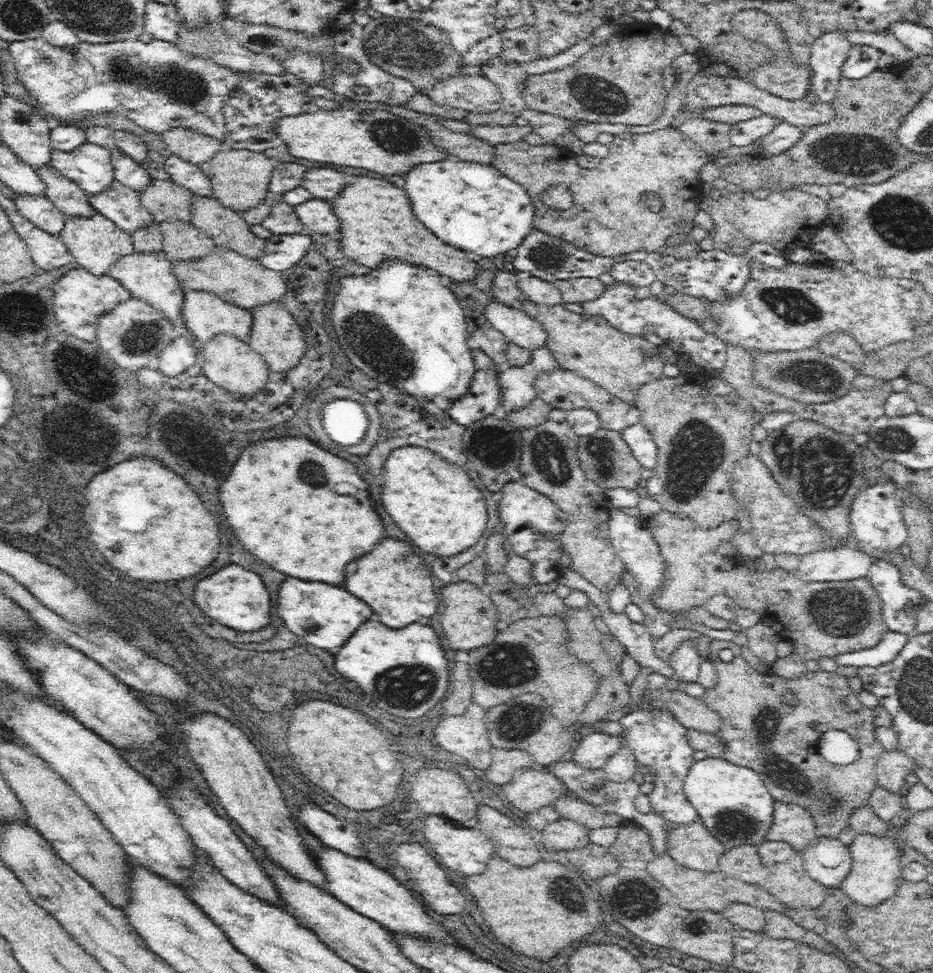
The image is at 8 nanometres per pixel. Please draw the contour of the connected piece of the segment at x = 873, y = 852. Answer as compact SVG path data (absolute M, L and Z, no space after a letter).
M856 833L849 851L852 859L851 870L841 886L850 895L851 900L871 905L895 894L903 878L905 863L900 859L902 852L890 833Z

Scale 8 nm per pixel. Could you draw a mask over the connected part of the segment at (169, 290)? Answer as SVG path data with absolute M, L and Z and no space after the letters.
M134 249L126 256L116 259L108 267L108 273L118 279L122 286L130 289L131 294L148 300L154 307L162 309L172 322L180 323L179 306L182 302L183 290L177 287L176 279L171 275L170 263L171 260L162 250L141 252Z

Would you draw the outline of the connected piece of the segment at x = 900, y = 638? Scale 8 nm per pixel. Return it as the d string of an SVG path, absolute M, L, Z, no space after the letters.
M888 631L883 640L873 648L856 652L844 652L832 657L838 666L876 666L894 660L906 644L908 636L901 632Z

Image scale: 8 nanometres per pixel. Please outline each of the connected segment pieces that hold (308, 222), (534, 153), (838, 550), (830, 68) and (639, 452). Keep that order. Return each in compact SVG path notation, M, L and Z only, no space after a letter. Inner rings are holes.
M310 197L308 200L294 205L293 209L306 232L332 234L338 230L338 219L332 214L325 200Z
M674 124L673 126L666 128L665 130L652 132L652 133L639 133L637 131L627 130L623 134L618 134L614 136L614 140L607 144L608 154L605 158L600 160L597 168L592 168L592 170L586 170L580 168L572 154L568 152L562 152L560 147L553 145L544 144L542 146L532 146L524 141L519 141L518 143L506 143L506 144L496 144L493 146L492 160L490 160L489 166L496 168L500 173L504 174L508 179L513 180L520 184L523 189L529 194L532 206L533 215L532 220L534 226L541 228L542 230L553 234L553 236L560 236L566 241L573 243L577 248L589 252L590 254L598 256L611 256L620 255L621 253L630 253L634 251L646 250L660 253L662 255L673 256L676 260L692 260L702 252L700 244L692 238L692 227L697 223L698 212L700 212L700 200L704 193L702 188L704 188L704 183L700 178L700 171L702 167L712 160L712 157L708 155L708 152L702 148L702 145L698 142L692 141L690 138L686 137ZM552 183L562 183L566 184L570 189L571 195L573 196L573 206L568 211L558 211L554 209L546 208L538 200L538 193L546 186ZM648 198L656 198L660 202L660 208L654 210L654 206L648 204Z
M836 546L808 554L798 567L805 580L852 580L867 576L876 556L854 546Z
M830 29L814 39L809 58L811 85L820 101L833 103L841 66L853 46L846 29Z
M640 422L625 426L619 432L619 437L630 447L631 453L642 468L651 469L655 465L656 445Z

